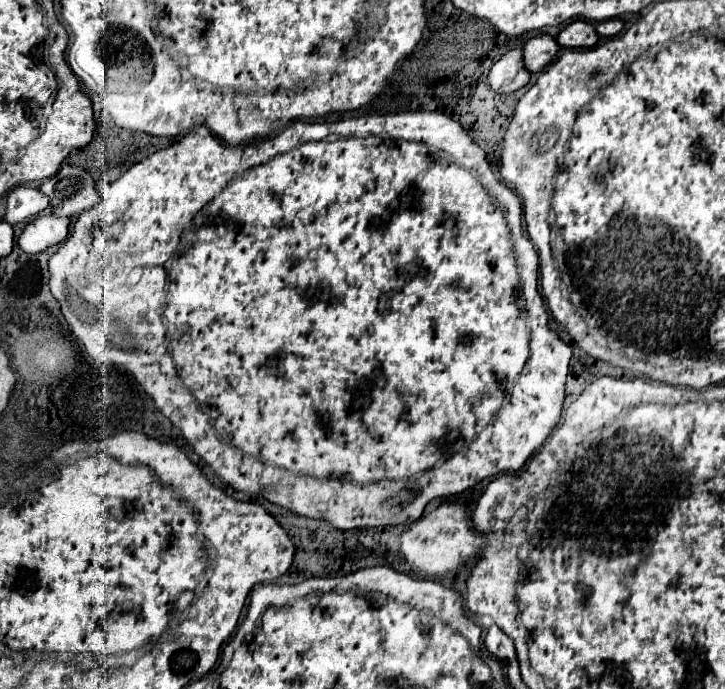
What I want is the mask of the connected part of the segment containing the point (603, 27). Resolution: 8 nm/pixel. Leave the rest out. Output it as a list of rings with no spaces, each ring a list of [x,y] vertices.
[[[608,19],[602,23],[596,23],[596,31],[600,37],[614,37],[620,33],[620,29],[624,27],[622,19]]]

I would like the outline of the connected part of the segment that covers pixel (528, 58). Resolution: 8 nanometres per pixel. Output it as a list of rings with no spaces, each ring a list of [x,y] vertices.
[[[538,35],[538,37],[528,39],[524,43],[524,63],[526,63],[526,69],[532,71],[532,73],[542,71],[544,67],[548,67],[554,61],[558,51],[560,51],[560,45],[550,35]]]

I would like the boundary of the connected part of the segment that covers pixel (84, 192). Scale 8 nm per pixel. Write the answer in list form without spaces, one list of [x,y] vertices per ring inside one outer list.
[[[62,165],[40,189],[48,195],[52,213],[58,217],[76,217],[100,201],[96,179],[78,165]]]

